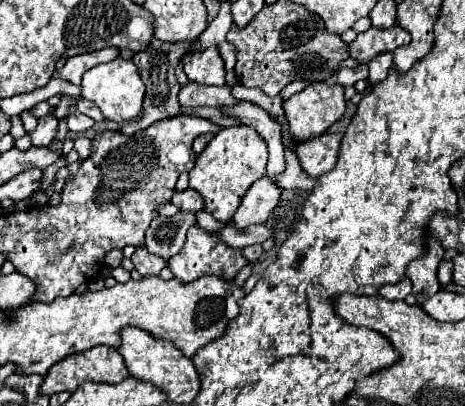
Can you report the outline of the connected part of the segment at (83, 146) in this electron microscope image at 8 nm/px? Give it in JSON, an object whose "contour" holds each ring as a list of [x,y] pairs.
{"contour":[[[85,137],[77,138],[77,140],[74,141],[74,149],[77,150],[79,158],[85,160],[85,158],[91,154],[92,142]]]}

